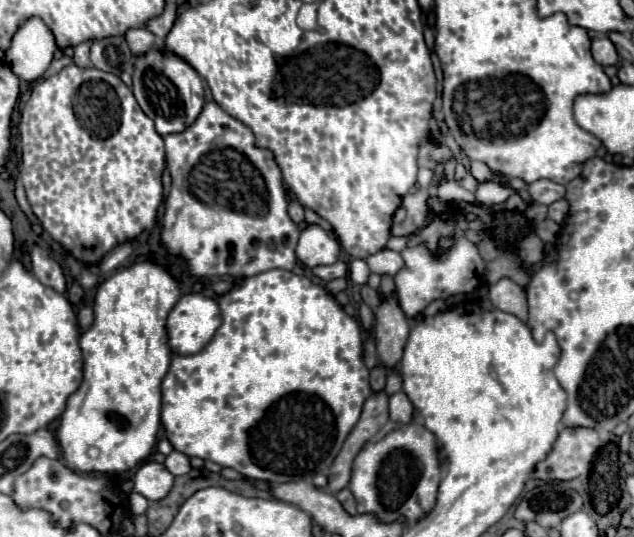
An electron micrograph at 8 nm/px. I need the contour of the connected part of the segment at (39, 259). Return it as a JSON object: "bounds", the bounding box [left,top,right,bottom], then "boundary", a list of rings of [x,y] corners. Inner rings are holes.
{"bounds":[31,245,65,293],"boundary":[[[37,245],[31,249],[31,271],[47,287],[53,287],[59,293],[65,293],[65,275],[61,265],[51,257],[49,251]]]}

